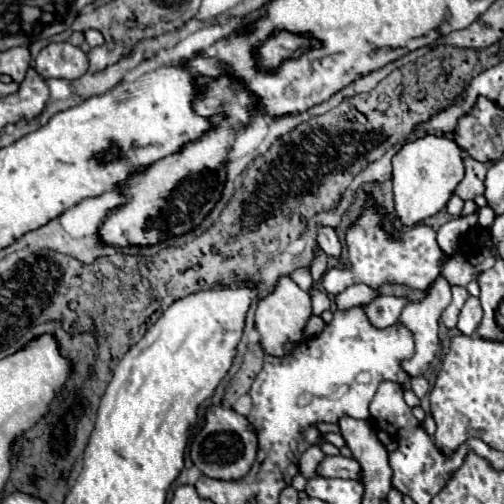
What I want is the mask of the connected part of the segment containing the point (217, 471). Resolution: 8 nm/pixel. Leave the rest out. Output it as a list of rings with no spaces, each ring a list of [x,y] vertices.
[[[208,406],[204,416],[204,426],[192,438],[190,458],[204,476],[214,480],[234,482],[248,474],[248,470],[252,468],[256,460],[256,450],[258,450],[256,430],[250,426],[250,422],[242,414],[234,412],[232,408]]]

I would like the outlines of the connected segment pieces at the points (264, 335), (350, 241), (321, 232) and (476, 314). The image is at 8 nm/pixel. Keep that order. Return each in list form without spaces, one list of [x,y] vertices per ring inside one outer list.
[[[280,276],[272,292],[258,300],[256,308],[256,330],[260,332],[260,344],[266,354],[286,356],[302,340],[302,328],[312,316],[312,302],[308,292],[304,292],[290,276]]]
[[[370,194],[370,200],[366,202],[362,214],[346,230],[346,246],[348,246],[346,266],[330,268],[322,276],[322,286],[328,294],[338,294],[352,284],[366,284],[374,290],[382,288],[384,284],[402,284],[412,290],[426,292],[430,284],[440,276],[444,264],[448,262],[448,256],[440,250],[436,242],[436,230],[426,224],[418,224],[410,226],[400,234],[390,234],[386,220],[388,216],[378,210]]]
[[[330,226],[318,228],[318,244],[320,244],[320,248],[322,248],[326,254],[336,256],[336,258],[340,256],[342,246],[340,246],[340,240],[338,240],[334,228],[330,228]]]
[[[470,296],[470,298],[464,302],[462,310],[460,310],[458,330],[460,330],[462,334],[468,334],[468,336],[470,336],[470,334],[476,332],[480,320],[482,320],[482,306],[480,306],[480,300],[474,298],[474,296]]]

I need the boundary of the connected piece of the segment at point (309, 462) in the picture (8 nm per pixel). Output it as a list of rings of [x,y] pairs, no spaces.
[[[310,446],[302,458],[300,458],[300,472],[306,476],[306,478],[314,478],[316,476],[316,466],[320,464],[320,460],[324,458],[322,450],[318,446]]]

